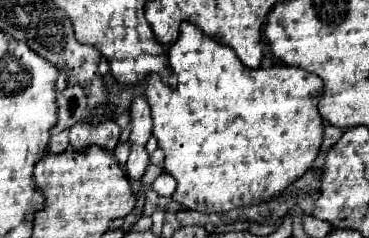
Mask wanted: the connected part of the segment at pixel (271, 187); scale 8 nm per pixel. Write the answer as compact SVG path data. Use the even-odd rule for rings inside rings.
M181 23L179 37L169 47L169 65L179 77L177 87L165 85L161 77L153 73L147 81L145 99L151 107L153 137L165 153L163 171L177 181L173 201L195 211L229 211L279 195L311 167L323 135L323 119L317 111L321 77L287 65L249 69L239 61L233 49L207 35L203 37L201 29L193 23Z

